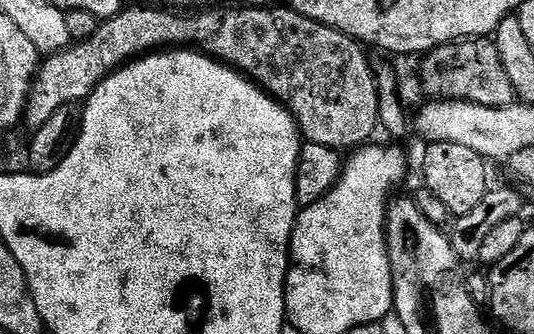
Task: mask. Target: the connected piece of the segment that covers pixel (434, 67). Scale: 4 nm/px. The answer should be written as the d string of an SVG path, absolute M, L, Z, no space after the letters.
M469 39L450 45L439 45L423 58L420 85L432 99L469 101L482 107L506 107L517 104L518 98L510 75L502 63L496 42L492 39Z

